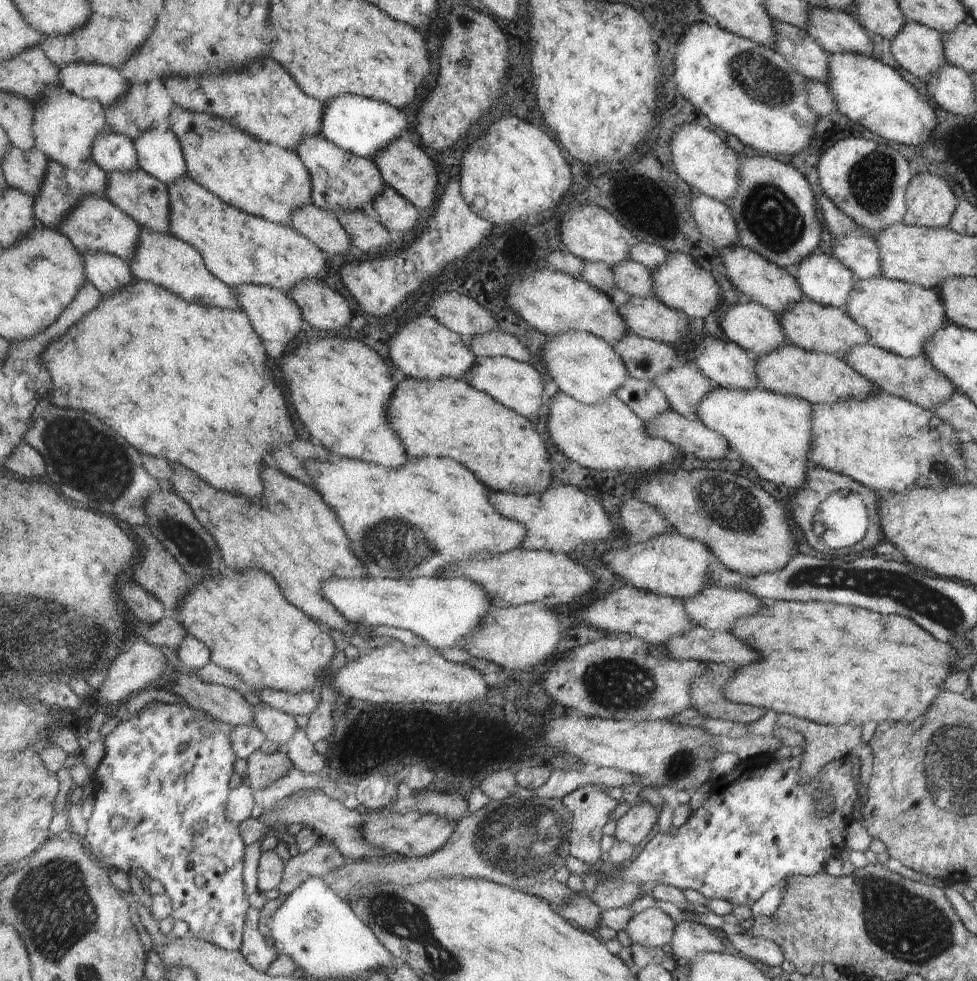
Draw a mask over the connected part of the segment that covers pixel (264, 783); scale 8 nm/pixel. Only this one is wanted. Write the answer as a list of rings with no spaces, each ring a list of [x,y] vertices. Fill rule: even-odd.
[[[255,752],[246,760],[248,764],[249,782],[253,790],[263,790],[283,778],[291,768],[295,768],[293,760],[288,754],[277,752]]]

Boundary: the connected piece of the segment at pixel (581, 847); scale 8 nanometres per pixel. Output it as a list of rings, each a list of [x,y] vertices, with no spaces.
[[[603,785],[585,786],[562,799],[565,807],[573,814],[573,830],[567,834],[569,853],[575,860],[581,860],[585,864],[594,864],[601,858],[603,826],[611,820],[609,814],[613,814],[618,808],[617,802],[605,792],[603,787]]]

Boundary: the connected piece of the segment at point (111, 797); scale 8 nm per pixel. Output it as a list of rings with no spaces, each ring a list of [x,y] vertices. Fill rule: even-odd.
[[[152,702],[148,704],[138,715],[131,717],[127,721],[121,721],[112,732],[105,738],[104,746],[106,756],[101,766],[97,768],[93,776],[93,795],[95,800],[94,811],[88,822],[88,833],[82,841],[90,853],[97,859],[103,858],[103,862],[109,866],[110,870],[121,871],[125,873],[136,872],[138,874],[146,873],[153,880],[158,880],[163,884],[165,893],[173,902],[172,920],[184,921],[189,926],[189,936],[195,940],[209,942],[215,946],[221,946],[223,950],[239,952],[244,947],[245,924],[248,923],[249,905],[248,896],[245,892],[244,859],[246,854],[245,842],[239,834],[239,824],[235,824],[228,814],[228,806],[232,790],[229,789],[229,780],[233,776],[235,768],[235,758],[238,756],[233,750],[231,741],[231,724],[213,720],[211,716],[192,708],[186,704],[164,704],[161,702]],[[113,816],[123,816],[125,823],[120,829],[111,828]],[[203,820],[201,830],[193,832],[193,824]]]

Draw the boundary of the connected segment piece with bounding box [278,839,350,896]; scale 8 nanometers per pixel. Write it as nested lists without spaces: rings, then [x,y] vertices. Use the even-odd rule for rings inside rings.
[[[321,839],[312,851],[298,854],[285,862],[279,893],[289,896],[309,878],[324,880],[331,872],[339,870],[347,862],[350,860],[341,856],[337,846]]]

